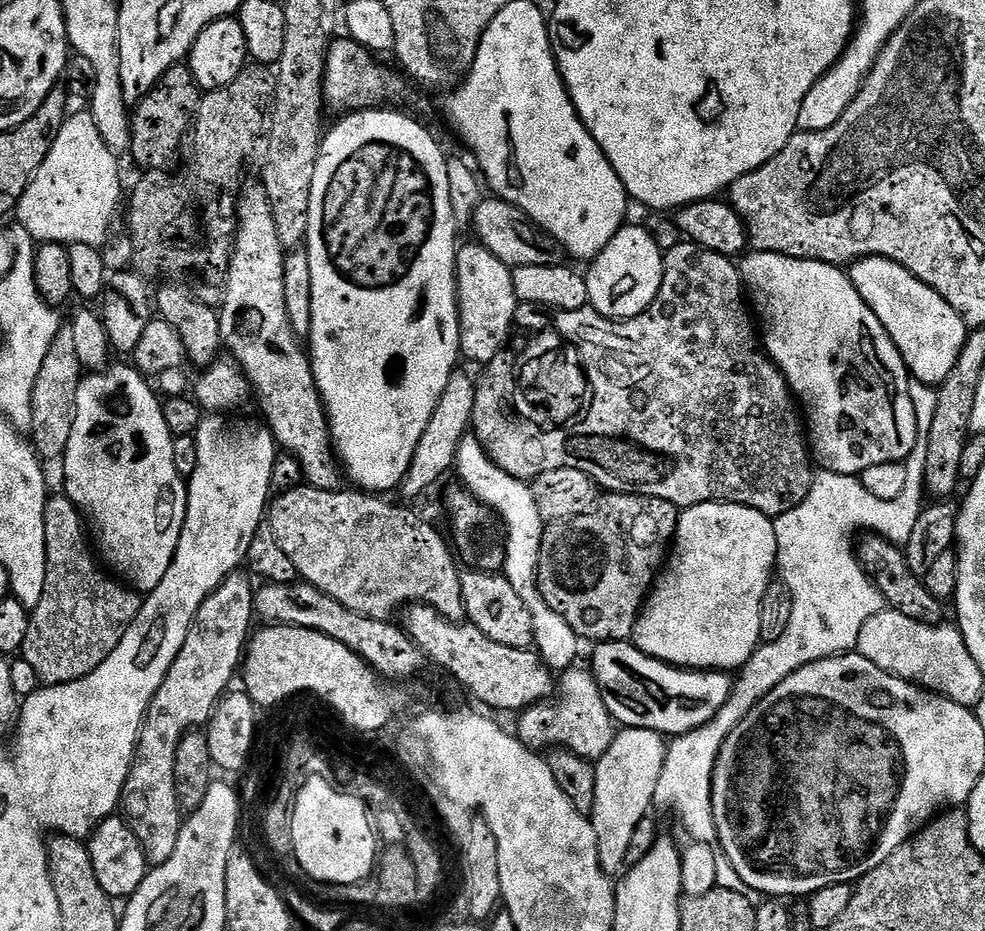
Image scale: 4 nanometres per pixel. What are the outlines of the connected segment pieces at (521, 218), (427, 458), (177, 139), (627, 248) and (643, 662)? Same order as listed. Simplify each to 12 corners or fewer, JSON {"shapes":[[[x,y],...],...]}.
{"shapes":[[[481,199],[470,228],[508,268],[561,263],[528,215]],[[452,373],[399,495],[412,500],[455,469],[477,381]],[[191,79],[161,82],[131,113],[130,156],[160,170],[200,105]],[[625,226],[586,268],[588,302],[633,320],[654,302],[664,253]],[[628,640],[591,674],[624,728],[685,736],[726,706],[733,677],[678,668]]]}

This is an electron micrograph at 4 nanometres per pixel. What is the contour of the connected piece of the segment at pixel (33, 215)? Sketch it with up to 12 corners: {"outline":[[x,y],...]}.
{"outline":[[73,111],[14,213],[40,244],[103,245],[120,166]]}

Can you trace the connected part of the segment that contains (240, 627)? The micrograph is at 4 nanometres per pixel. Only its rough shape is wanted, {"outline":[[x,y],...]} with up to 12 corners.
{"outline":[[254,584],[202,602],[154,694],[122,815],[149,865],[178,846],[174,754],[207,725],[254,625]]}

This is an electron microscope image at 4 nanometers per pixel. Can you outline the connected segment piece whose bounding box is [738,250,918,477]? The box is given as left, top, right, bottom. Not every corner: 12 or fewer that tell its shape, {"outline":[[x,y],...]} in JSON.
{"outline":[[739,261],[826,472],[899,464],[910,373],[843,267]]}

